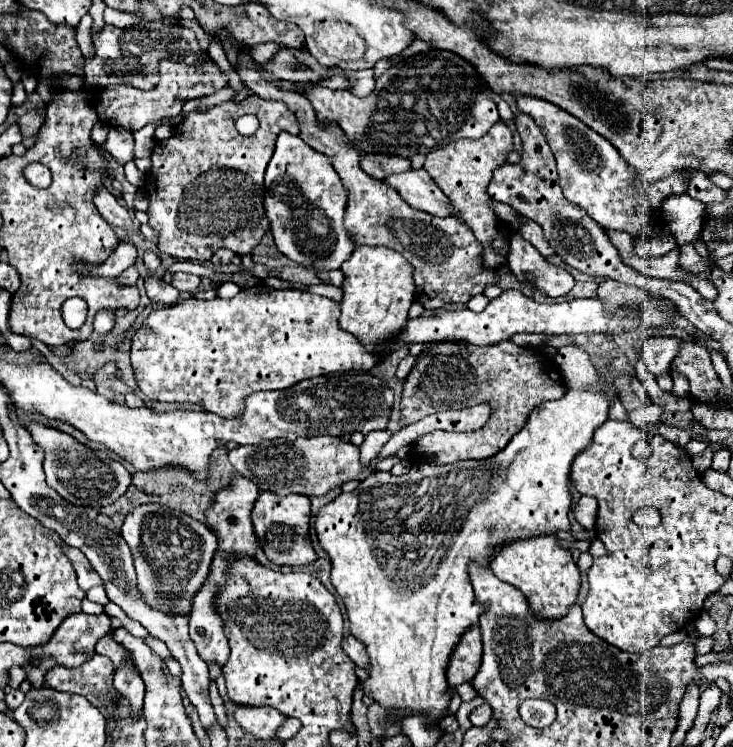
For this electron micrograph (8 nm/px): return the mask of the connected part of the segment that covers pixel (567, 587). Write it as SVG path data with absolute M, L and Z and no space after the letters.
M537 535L509 541L497 547L489 567L499 579L521 589L529 601L529 607L543 619L563 617L579 593L579 569L571 557L571 551L559 545L557 535Z

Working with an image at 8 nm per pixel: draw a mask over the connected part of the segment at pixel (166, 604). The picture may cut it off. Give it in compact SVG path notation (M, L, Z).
M149 503L139 505L127 515L121 535L135 559L141 599L167 615L189 615L193 597L209 575L209 565L217 549L215 533L205 523L195 521L177 509Z

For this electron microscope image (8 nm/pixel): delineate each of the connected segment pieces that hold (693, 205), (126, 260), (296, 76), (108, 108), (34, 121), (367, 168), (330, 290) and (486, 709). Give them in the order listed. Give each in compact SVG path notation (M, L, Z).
M687 193L671 195L669 199L665 199L665 203L661 203L661 219L679 245L691 243L701 237L705 203L691 199Z
M119 241L117 249L109 255L107 261L99 263L99 265L73 261L73 265L75 265L77 273L81 273L81 275L89 275L89 277L117 277L119 273L123 273L127 267L131 267L135 263L135 257L137 257L137 249L133 247L133 243Z
M281 47L281 51L273 57L269 65L265 65L267 71L273 71L275 79L287 79L287 81L301 81L301 83L319 83L325 77L309 71L309 67L301 67L297 63L295 51L291 47Z
M205 51L201 59L193 65L177 63L171 59L161 59L159 63L159 83L149 91L141 91L129 85L109 85L95 89L93 95L93 109L99 115L99 121L107 123L109 127L123 127L129 131L139 131L149 123L159 123L163 119L173 119L181 113L183 103L193 97L211 95L219 89L227 87L227 73L223 73L217 63Z
M31 109L23 117L19 117L17 123L21 127L23 137L33 137L39 131L39 127L43 125L43 121L45 121L45 113L41 109Z
M365 153L361 155L361 169L371 175L373 179L383 179L393 173L401 173L411 169L411 161L397 155L379 155L379 153Z
M321 283L321 285L307 285L303 287L303 290L325 295L325 297L329 297L329 299L333 299L333 301L341 301L341 297L343 297L343 291L341 291L339 287L335 287L335 285L325 285L325 283Z
M483 703L481 707L477 707L473 713L471 713L471 723L473 725L487 725L487 721L491 719L491 707L487 703Z

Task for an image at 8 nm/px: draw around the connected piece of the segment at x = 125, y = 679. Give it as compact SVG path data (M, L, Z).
M123 667L123 669L115 671L113 685L129 701L131 713L137 715L143 709L143 697L145 697L145 685L143 685L143 679L139 677L139 673L133 671L131 667Z

